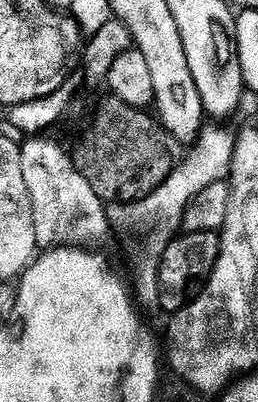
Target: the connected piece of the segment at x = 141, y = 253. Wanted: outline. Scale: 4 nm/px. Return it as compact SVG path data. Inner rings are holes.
M226 125L205 126L200 138L189 150L193 151L189 153L188 160L181 167L179 164L172 170L168 175L168 180L158 189L154 189L154 193L150 193L145 199L139 199L136 203L117 206L111 212L111 230L115 234L117 231L124 238L128 259L132 262L133 269L136 270L136 295L134 291L136 303L137 301L156 303L159 301L160 295L162 296L160 258L162 253L166 253L169 243L172 242L190 201L194 201L195 196L192 191L202 193L202 189L206 189L210 185L223 183L231 172L237 132L222 126Z

